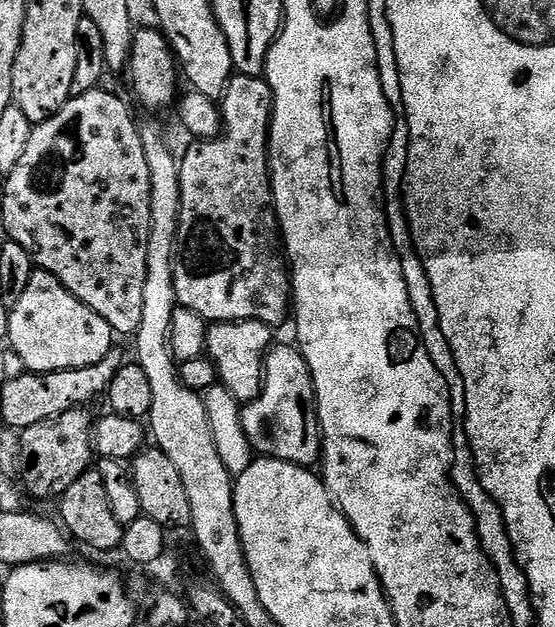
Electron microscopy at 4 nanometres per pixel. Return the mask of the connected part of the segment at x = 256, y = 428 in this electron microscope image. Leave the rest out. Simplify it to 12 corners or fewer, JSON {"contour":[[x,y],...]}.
{"contour":[[299,348],[265,353],[260,394],[242,408],[263,457],[322,455],[312,374]]}

